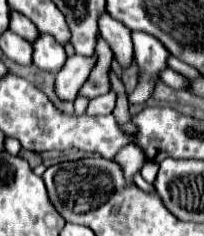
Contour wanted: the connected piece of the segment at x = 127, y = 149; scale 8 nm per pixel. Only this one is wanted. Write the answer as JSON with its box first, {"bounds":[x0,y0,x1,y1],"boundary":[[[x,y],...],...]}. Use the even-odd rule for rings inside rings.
{"bounds":[113,141,147,183],"boundary":[[[131,141],[131,145],[125,145],[123,149],[119,149],[119,153],[113,157],[113,161],[119,163],[119,167],[123,169],[125,181],[133,183],[133,177],[141,171],[147,157],[143,157],[143,149],[139,149],[139,145],[135,145],[135,141]]]}

